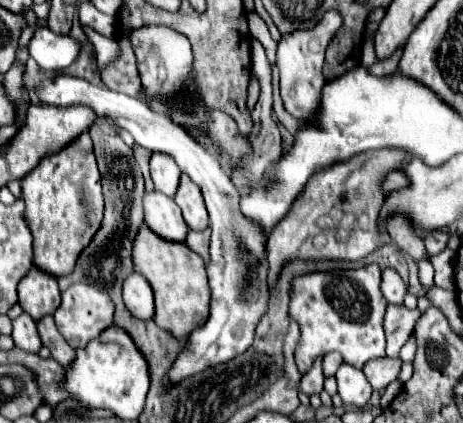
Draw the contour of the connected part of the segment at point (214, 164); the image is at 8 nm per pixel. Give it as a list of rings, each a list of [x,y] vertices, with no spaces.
[[[67,74],[47,78],[35,86],[35,94],[43,106],[85,104],[93,108],[97,116],[109,114],[109,118],[115,120],[119,128],[125,128],[135,138],[137,144],[141,144],[149,152],[161,152],[161,154],[171,156],[181,168],[181,172],[191,176],[191,180],[203,192],[205,206],[211,218],[211,230],[213,230],[211,246],[209,246],[211,262],[207,266],[209,286],[213,292],[211,314],[209,314],[209,320],[201,328],[193,330],[189,340],[185,340],[185,350],[177,356],[177,360],[173,362],[169,370],[171,380],[179,382],[191,374],[203,372],[205,368],[211,368],[215,364],[229,362],[241,352],[247,352],[247,348],[253,344],[255,328],[261,322],[261,318],[267,314],[267,308],[271,302],[271,292],[267,284],[269,264],[265,264],[267,236],[265,232],[261,232],[261,228],[257,228],[257,224],[253,224],[251,220],[245,220],[243,212],[239,210],[241,190],[229,180],[229,174],[221,168],[219,158],[209,154],[189,134],[181,132],[181,128],[173,124],[171,118],[149,110],[137,98],[113,92],[109,88],[93,86],[83,78],[75,78]]]

